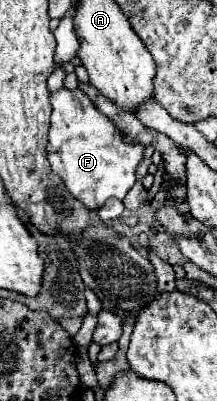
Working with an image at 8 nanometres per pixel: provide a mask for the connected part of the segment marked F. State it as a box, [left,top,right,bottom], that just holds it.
[47,89,143,211]

